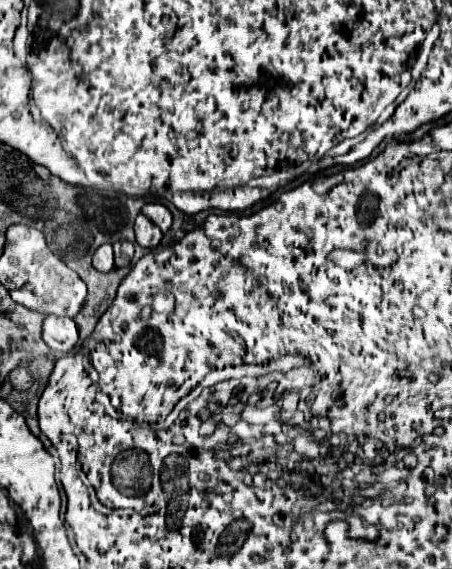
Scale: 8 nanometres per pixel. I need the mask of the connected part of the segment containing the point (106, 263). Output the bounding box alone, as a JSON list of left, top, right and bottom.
[92,243,114,273]

